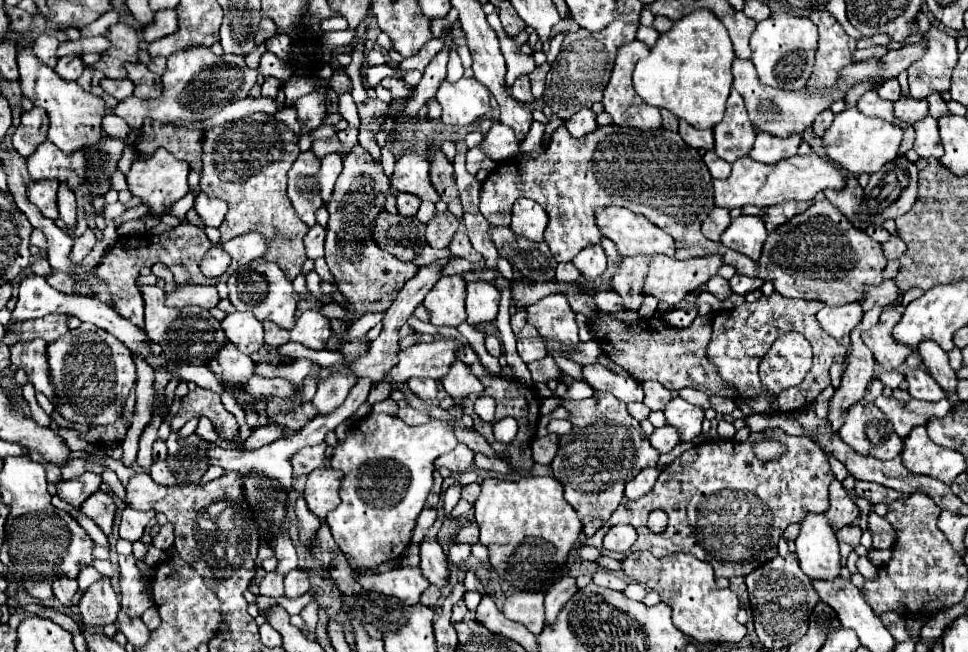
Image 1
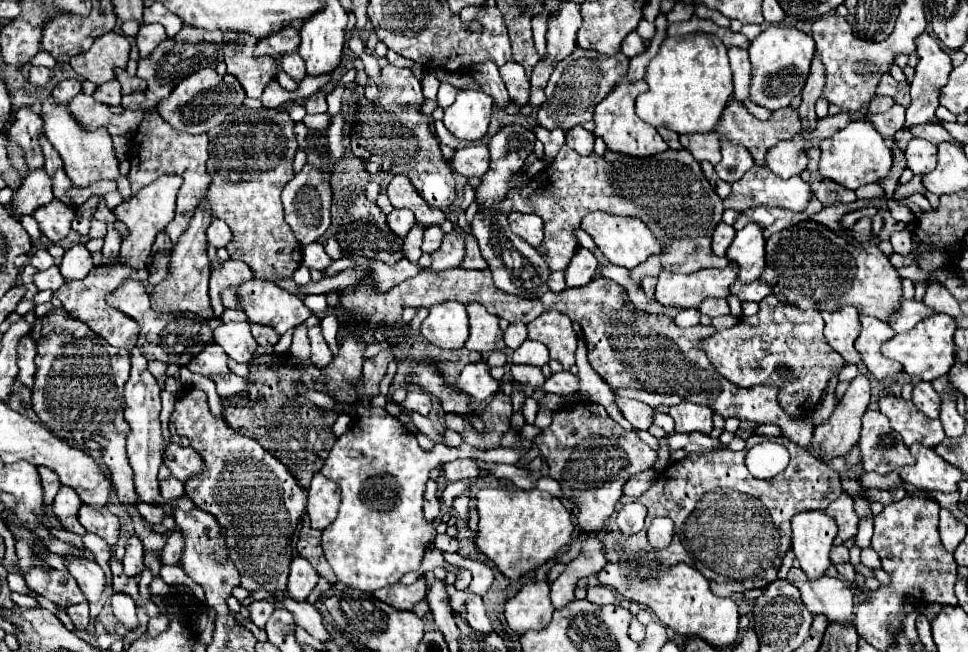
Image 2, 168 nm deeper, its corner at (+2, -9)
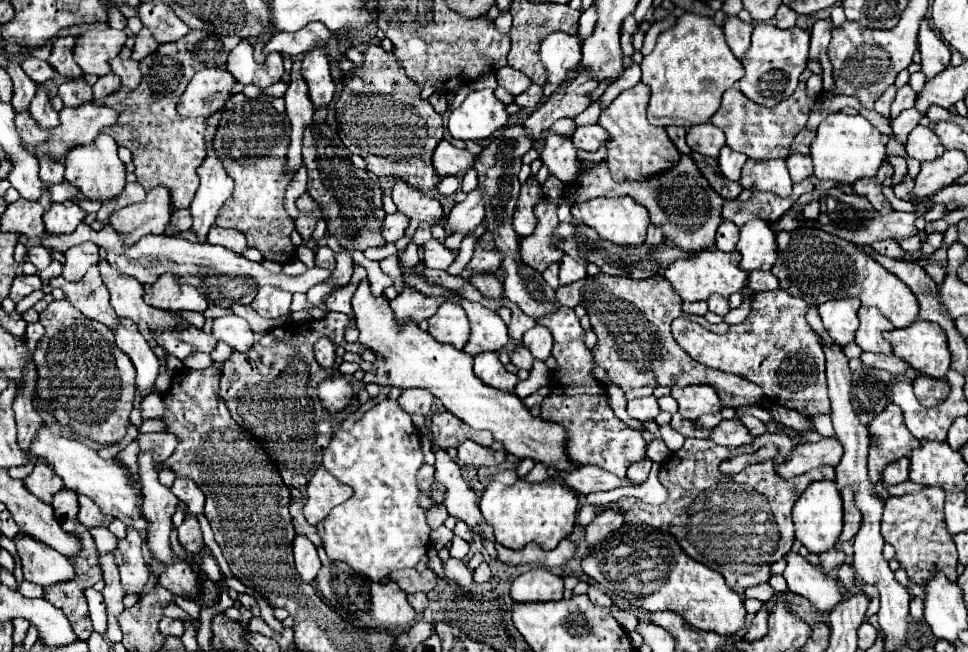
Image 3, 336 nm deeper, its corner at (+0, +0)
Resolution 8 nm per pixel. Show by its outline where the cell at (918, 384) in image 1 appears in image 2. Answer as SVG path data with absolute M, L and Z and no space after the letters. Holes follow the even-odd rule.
M919 383L913 389L913 403L919 411L923 411L927 417L935 419L941 413L941 397L935 393L931 383Z

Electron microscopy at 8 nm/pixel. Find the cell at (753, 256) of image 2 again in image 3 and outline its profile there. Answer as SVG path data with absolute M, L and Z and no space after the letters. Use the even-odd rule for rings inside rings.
M755 218L753 222L741 226L737 250L743 256L741 268L745 272L771 270L777 260L777 242L771 226L761 218Z

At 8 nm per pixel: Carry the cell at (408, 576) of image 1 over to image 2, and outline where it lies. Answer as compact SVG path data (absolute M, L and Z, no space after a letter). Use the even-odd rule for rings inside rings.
M421 577L417 579L413 585L405 585L405 583L395 583L395 585L387 585L379 591L375 591L375 597L385 601L387 605L393 605L395 609L413 609L415 603L419 603L421 599L425 599L427 595L427 579Z

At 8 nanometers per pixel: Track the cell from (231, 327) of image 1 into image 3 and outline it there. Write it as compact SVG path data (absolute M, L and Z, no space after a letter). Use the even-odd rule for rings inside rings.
M235 314L215 318L213 336L217 340L227 342L237 352L249 352L251 346L253 346L253 330L249 328L247 320L239 318Z

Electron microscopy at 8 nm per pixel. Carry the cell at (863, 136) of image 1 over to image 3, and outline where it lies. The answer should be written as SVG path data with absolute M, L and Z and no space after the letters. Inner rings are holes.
M837 112L827 116L819 124L817 136L811 142L811 158L815 166L815 176L821 180L853 184L859 178L875 176L885 156L887 156L887 146L883 144L883 134L861 114L847 116Z

